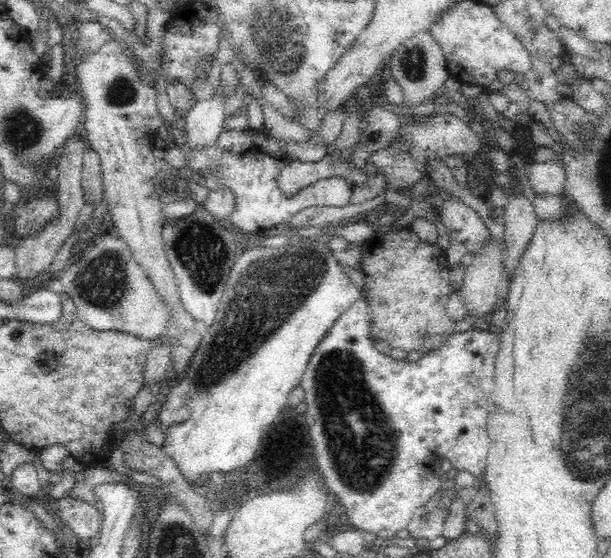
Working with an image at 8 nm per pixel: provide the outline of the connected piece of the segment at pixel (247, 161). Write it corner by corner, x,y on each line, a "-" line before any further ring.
233,129
224,130
213,145
188,151
185,169
196,172
207,169
212,176
201,177
201,182
209,189
232,189
236,202
235,209
228,215
228,221
232,221
232,225
236,225
247,235
259,235
273,225
289,223
293,215
306,207
349,205
354,186
342,183
338,178
317,180
297,193
285,196
277,186
277,175
284,165
293,159
284,153
279,141
266,129

